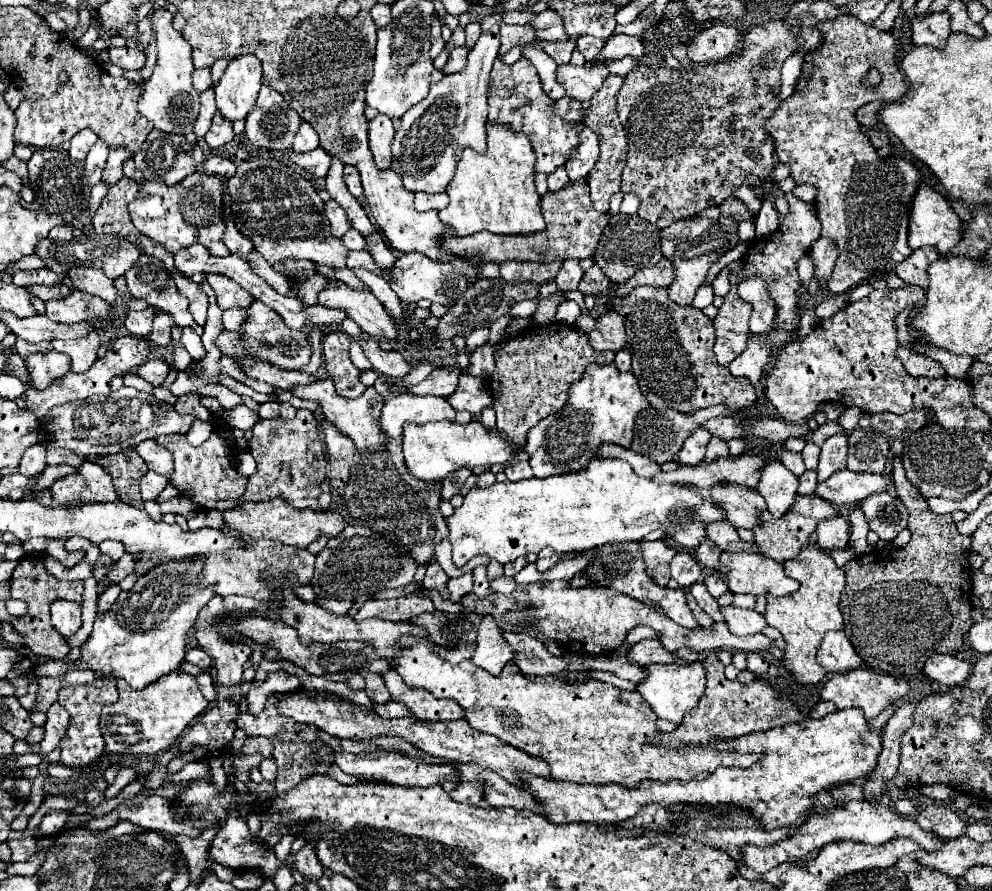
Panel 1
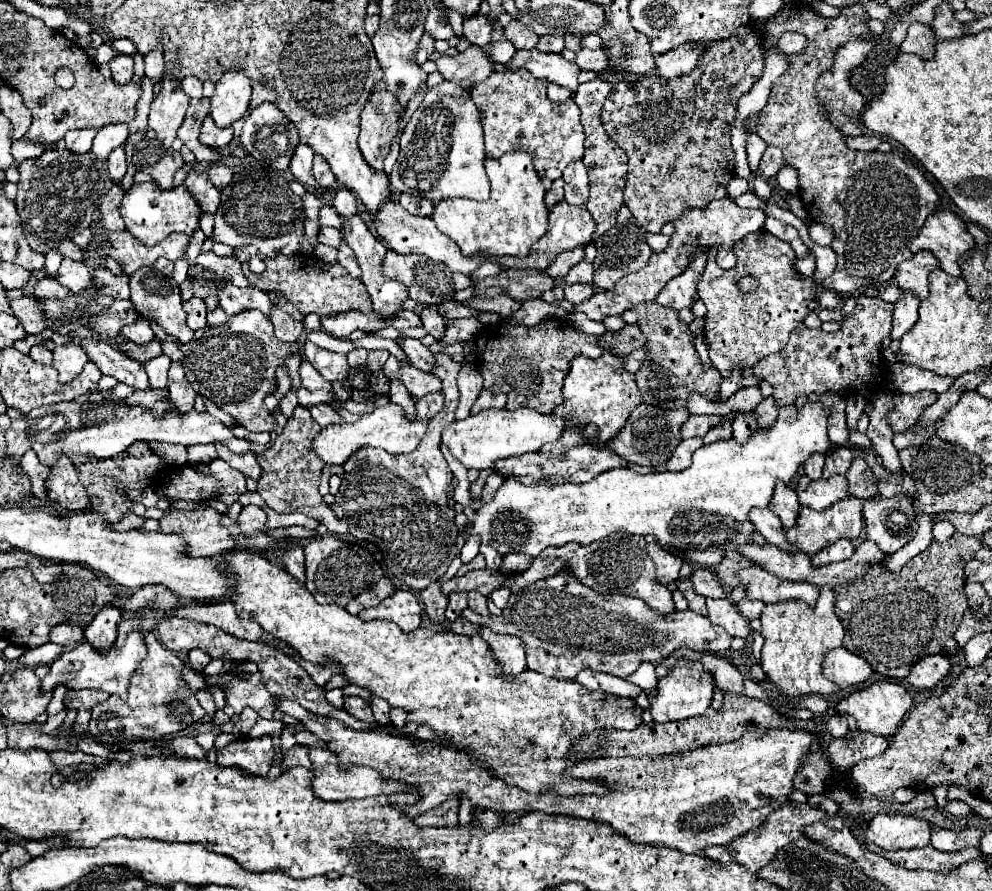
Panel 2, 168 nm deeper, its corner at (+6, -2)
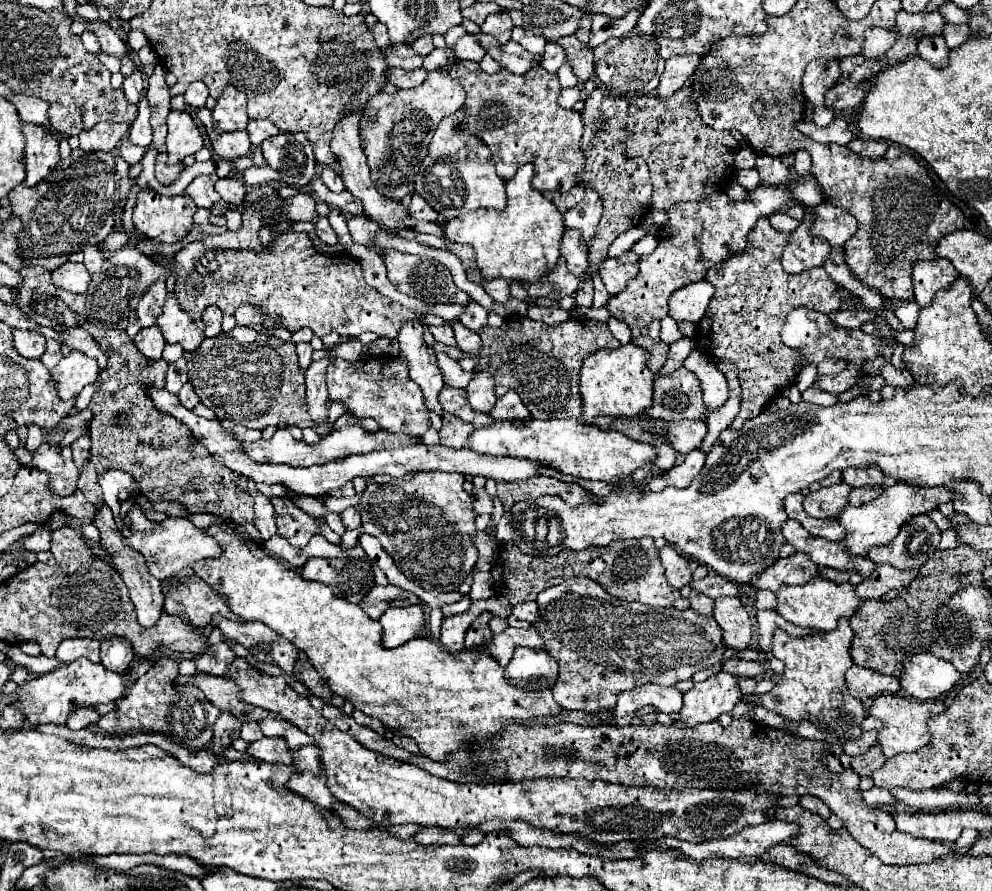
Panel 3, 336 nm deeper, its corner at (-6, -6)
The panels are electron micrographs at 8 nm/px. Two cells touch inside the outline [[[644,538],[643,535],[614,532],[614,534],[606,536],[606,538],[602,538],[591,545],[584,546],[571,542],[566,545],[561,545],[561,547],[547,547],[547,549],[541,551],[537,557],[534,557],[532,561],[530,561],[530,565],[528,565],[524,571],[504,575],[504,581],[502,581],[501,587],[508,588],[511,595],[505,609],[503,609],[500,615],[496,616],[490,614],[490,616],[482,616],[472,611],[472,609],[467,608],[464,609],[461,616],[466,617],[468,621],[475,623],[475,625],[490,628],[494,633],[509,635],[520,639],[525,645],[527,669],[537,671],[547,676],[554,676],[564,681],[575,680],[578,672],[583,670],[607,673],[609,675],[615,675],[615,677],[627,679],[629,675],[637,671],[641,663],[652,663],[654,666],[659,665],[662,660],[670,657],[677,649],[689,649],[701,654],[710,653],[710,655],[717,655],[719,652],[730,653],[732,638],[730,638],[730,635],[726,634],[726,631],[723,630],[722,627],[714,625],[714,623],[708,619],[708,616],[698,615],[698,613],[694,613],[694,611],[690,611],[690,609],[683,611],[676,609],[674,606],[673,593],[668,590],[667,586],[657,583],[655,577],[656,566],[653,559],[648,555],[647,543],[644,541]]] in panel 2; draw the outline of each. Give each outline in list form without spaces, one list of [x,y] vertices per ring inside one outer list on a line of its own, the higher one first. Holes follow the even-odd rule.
[[[614,532],[591,545],[584,546],[571,542],[561,547],[547,547],[530,561],[530,565],[524,571],[504,575],[501,587],[508,588],[510,592],[518,592],[540,579],[556,575],[562,568],[569,568],[575,579],[598,593],[637,597],[645,601],[657,613],[663,616],[670,615],[677,610],[674,606],[673,593],[668,590],[667,586],[657,583],[656,566],[648,555],[644,538],[643,535]]]
[[[562,568],[556,575],[540,579],[533,585],[523,587],[518,592],[511,592],[508,603],[500,615],[482,616],[472,609],[464,609],[461,616],[471,623],[490,628],[494,633],[509,635],[520,639],[526,650],[527,669],[547,676],[554,676],[564,681],[573,681],[578,672],[591,670],[615,675],[627,679],[634,674],[641,663],[656,666],[670,657],[677,649],[689,649],[699,653],[717,655],[719,652],[730,653],[732,638],[719,625],[714,625],[708,616],[698,615],[690,609],[676,610],[663,616],[649,607],[642,599],[627,595],[598,593],[582,584],[569,568]]]

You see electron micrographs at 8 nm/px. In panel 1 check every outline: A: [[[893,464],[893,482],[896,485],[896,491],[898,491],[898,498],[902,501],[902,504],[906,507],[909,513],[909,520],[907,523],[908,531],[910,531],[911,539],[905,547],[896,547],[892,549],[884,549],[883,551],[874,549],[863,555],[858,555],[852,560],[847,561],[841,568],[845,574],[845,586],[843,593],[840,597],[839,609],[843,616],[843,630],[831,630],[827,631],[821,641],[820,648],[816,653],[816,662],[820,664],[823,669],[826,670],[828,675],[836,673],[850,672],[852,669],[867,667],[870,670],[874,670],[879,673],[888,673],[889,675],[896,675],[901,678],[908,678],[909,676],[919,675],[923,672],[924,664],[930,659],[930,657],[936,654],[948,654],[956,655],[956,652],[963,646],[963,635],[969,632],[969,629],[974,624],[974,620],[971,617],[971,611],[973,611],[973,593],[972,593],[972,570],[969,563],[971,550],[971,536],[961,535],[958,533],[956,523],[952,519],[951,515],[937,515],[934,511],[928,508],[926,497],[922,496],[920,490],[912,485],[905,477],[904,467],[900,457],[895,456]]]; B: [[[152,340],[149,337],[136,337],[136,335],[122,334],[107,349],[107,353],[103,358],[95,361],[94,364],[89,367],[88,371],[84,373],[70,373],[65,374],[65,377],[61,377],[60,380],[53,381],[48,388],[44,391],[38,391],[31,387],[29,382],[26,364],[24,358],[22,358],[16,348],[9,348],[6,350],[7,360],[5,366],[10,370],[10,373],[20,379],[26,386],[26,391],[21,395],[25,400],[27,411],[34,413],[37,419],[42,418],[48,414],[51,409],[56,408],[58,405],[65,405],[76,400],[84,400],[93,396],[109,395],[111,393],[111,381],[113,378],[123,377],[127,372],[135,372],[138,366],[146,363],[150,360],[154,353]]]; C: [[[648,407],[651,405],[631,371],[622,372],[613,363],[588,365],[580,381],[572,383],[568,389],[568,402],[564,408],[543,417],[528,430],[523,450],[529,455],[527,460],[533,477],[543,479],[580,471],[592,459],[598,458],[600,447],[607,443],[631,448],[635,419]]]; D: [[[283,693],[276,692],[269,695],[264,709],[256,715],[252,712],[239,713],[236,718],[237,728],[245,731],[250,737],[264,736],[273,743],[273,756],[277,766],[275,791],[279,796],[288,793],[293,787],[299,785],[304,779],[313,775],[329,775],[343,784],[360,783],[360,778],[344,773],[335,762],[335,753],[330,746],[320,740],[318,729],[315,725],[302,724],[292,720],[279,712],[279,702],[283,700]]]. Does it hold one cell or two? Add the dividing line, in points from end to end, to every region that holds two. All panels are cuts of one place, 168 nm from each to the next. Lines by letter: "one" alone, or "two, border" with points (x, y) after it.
A: two, border (842, 630), (845, 632), (847, 639), (864, 666)
B: one
C: one
D: one

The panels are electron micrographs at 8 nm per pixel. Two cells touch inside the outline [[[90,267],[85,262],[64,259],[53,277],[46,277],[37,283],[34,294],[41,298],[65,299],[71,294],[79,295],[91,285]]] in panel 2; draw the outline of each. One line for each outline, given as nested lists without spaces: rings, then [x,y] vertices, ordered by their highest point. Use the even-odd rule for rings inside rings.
[[[64,259],[53,278],[58,284],[67,287],[71,294],[79,295],[85,287],[91,285],[92,275],[90,267],[85,262]]]
[[[46,277],[42,279],[41,282],[37,283],[37,286],[34,288],[34,294],[37,297],[41,298],[52,298],[56,299],[65,299],[71,295],[70,290],[67,290],[67,287],[63,287],[58,284],[53,277]]]

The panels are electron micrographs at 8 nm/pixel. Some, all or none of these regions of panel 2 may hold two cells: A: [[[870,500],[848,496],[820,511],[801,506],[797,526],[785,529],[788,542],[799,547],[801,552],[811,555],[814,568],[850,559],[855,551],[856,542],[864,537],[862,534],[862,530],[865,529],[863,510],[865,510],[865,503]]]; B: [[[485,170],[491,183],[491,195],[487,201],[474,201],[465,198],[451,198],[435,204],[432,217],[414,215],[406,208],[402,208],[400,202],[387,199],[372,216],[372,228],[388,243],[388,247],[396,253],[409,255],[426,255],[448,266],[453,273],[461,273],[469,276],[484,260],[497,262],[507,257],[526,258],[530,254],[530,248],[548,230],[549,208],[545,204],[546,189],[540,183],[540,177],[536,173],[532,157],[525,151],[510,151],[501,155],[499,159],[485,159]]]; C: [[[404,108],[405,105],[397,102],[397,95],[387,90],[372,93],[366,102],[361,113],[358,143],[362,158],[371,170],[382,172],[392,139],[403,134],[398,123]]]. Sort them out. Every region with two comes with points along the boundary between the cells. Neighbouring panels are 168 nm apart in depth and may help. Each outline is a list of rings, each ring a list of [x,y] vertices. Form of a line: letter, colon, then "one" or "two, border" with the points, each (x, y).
A: two, border (855, 543), (847, 538), (842, 538), (811, 555)
B: two, border (431, 217), (435, 226), (446, 234), (466, 257), (479, 255), (484, 259)
C: one

